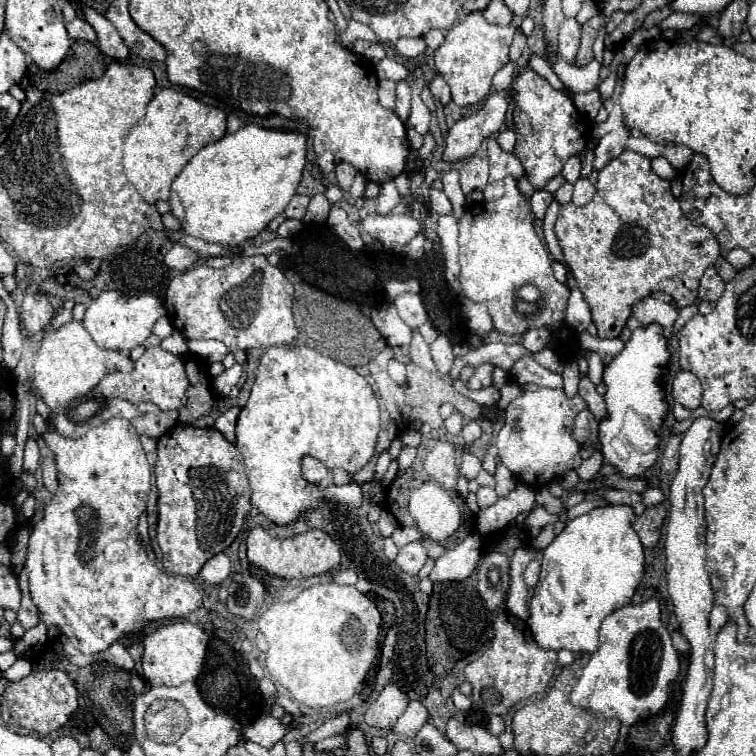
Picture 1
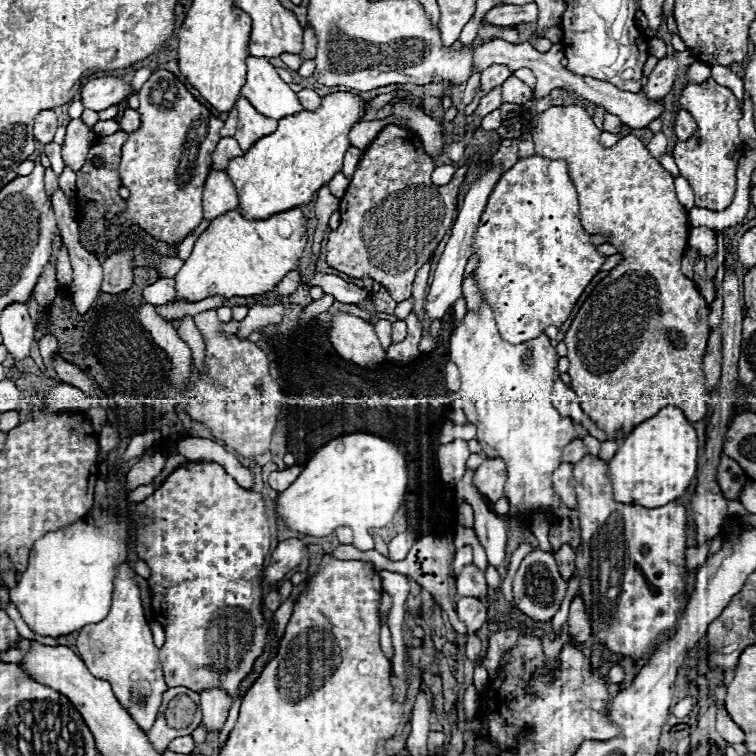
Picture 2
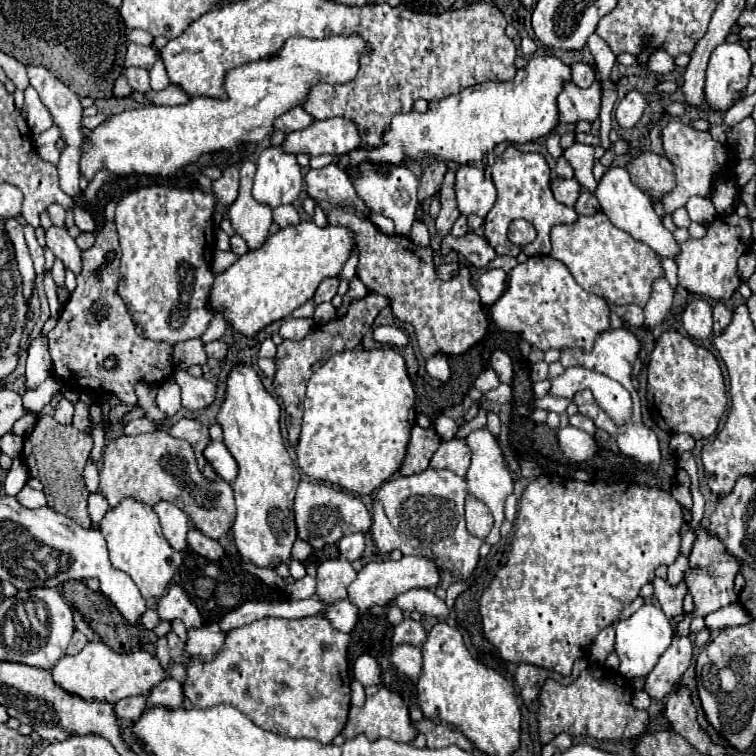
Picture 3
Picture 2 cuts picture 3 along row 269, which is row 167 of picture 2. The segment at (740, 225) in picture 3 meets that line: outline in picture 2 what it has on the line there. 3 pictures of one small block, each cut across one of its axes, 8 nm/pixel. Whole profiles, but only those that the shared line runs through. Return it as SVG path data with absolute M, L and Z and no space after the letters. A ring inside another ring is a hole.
M712 78L702 84L688 84L682 92L680 106L694 116L698 128L688 140L676 142L672 158L678 164L680 174L690 182L696 204L716 212L724 210L728 204L732 204L732 196L736 192L736 166L746 150L738 138L738 120L742 118L742 108L738 106L736 96L726 86L716 84Z

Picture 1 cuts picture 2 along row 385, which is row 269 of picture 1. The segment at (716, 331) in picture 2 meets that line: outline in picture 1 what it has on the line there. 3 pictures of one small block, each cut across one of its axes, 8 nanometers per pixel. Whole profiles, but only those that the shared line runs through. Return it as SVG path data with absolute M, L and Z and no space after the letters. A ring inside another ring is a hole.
M708 266L702 280L700 280L700 300L708 300L708 302L716 302L724 292L724 282L718 276L714 266Z

